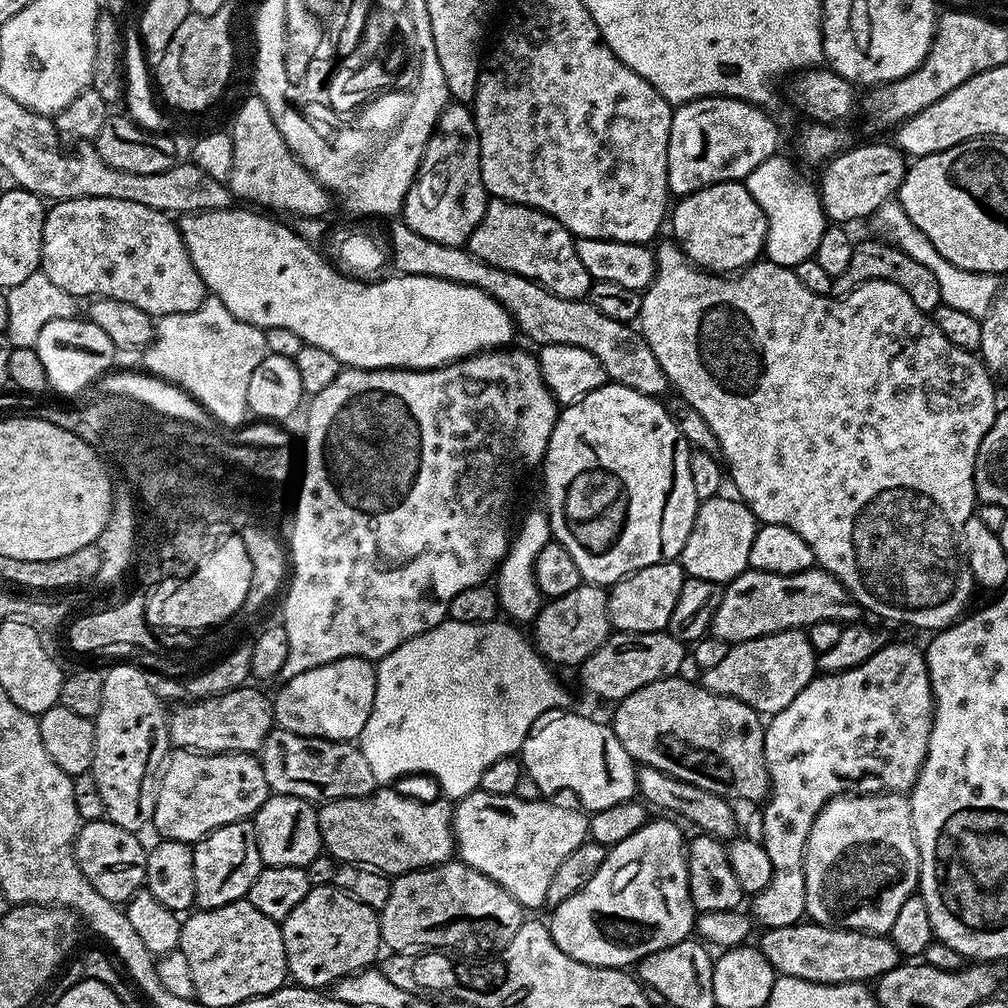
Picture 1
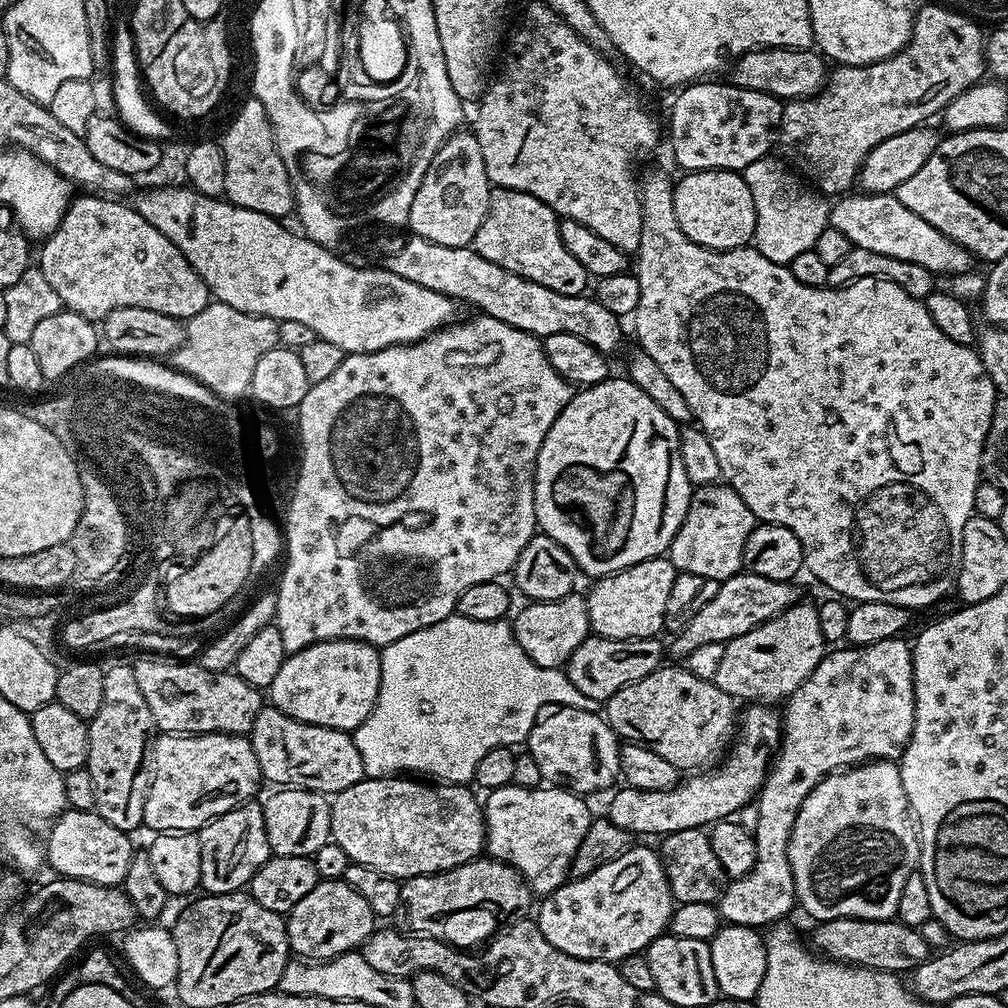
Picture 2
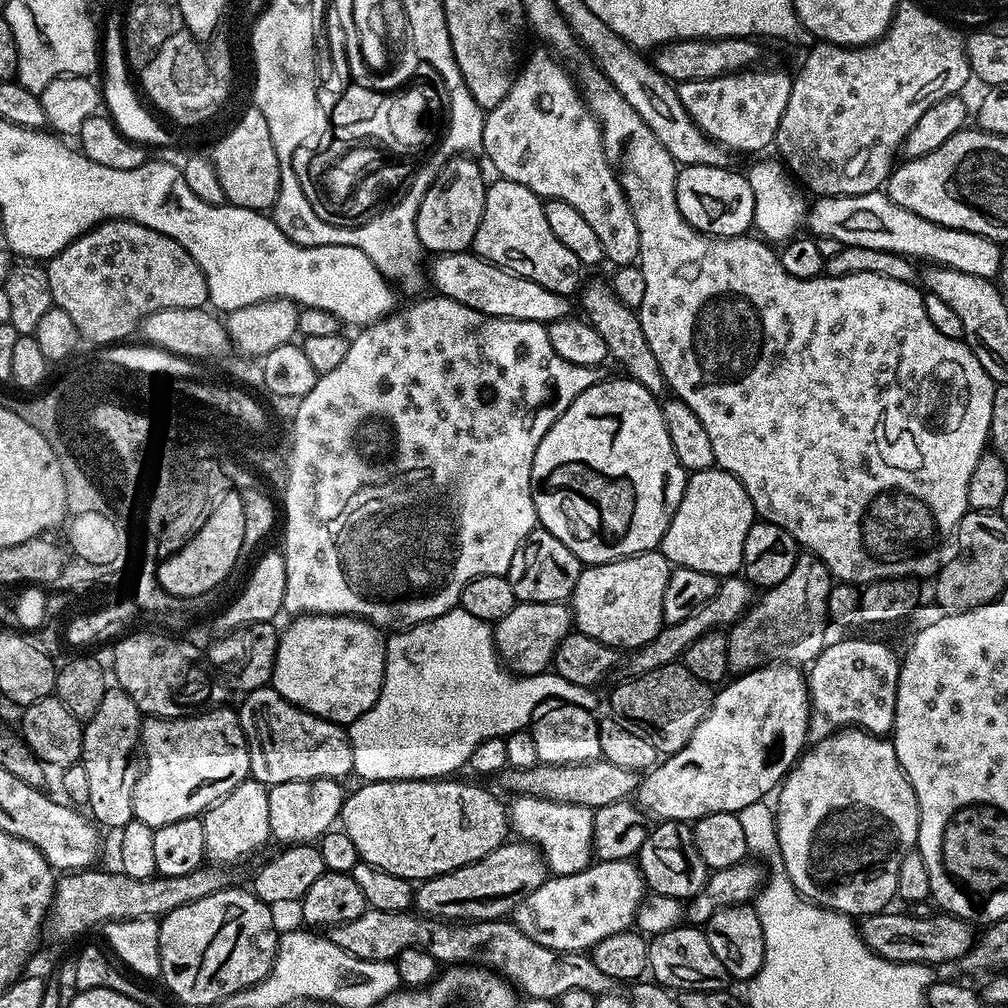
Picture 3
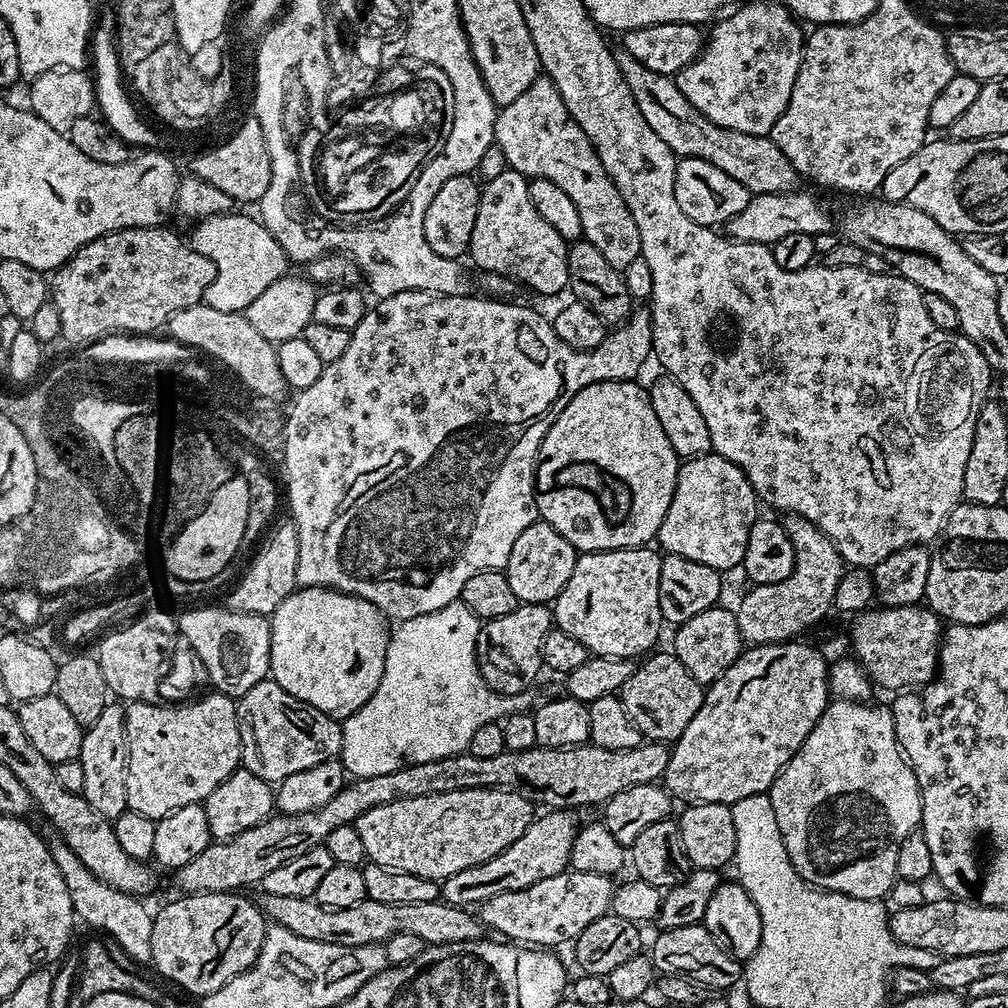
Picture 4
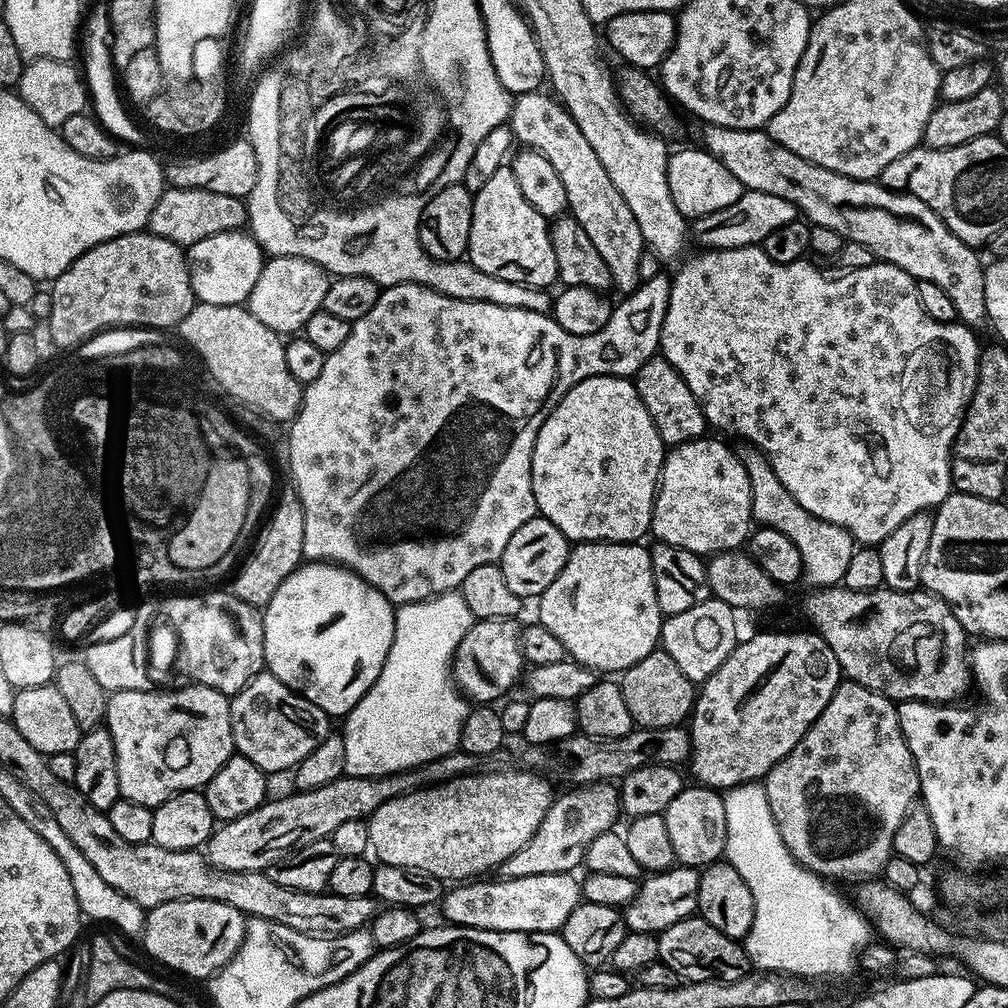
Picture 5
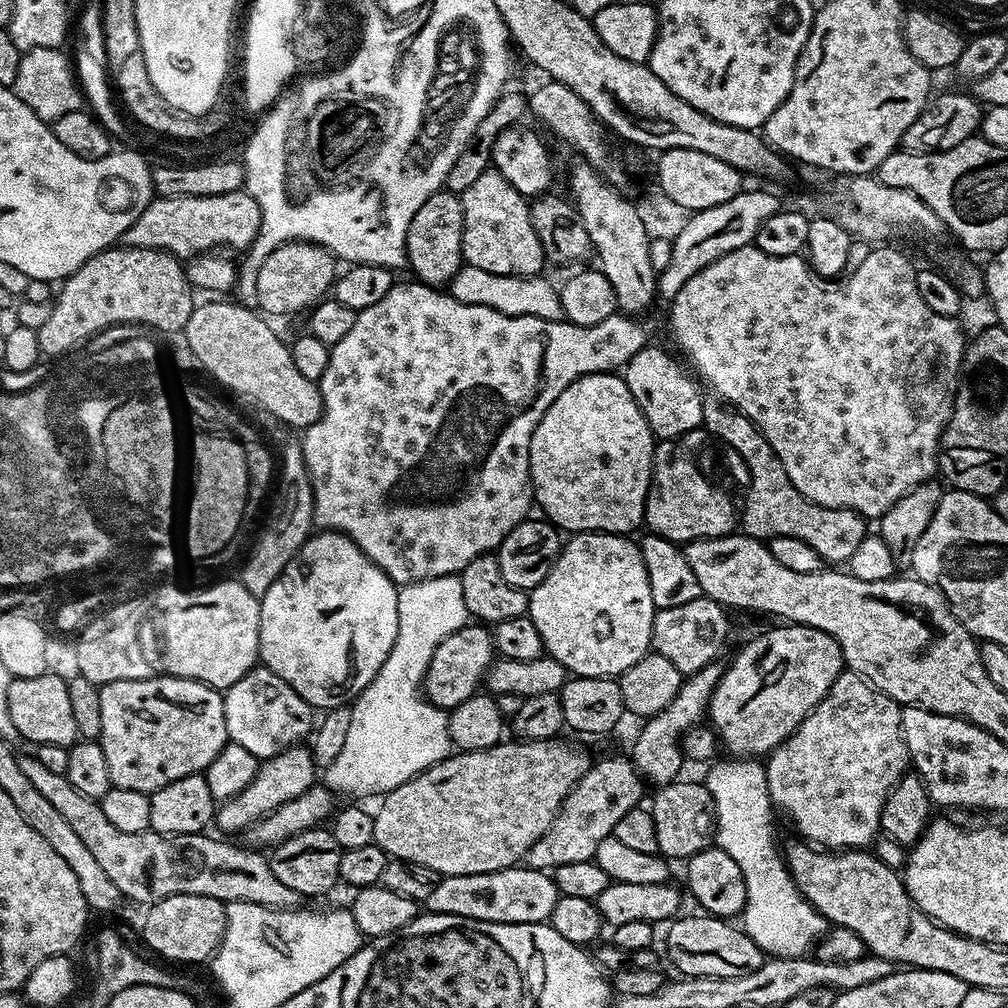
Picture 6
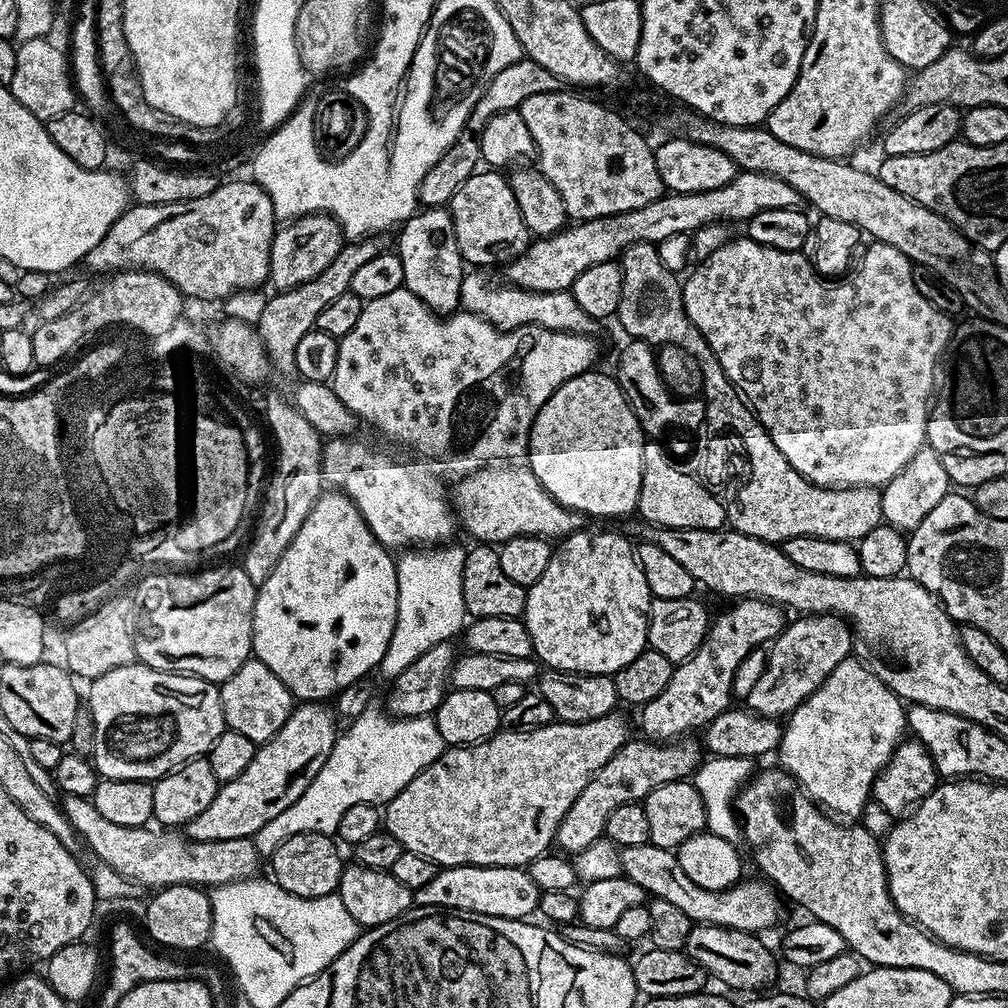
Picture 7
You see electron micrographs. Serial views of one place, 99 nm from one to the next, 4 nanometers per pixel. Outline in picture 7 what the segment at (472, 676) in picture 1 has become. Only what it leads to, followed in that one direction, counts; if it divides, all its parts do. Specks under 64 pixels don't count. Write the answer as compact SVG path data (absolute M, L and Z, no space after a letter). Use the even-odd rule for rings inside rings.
M424 546L419 550L408 550L404 557L396 560L398 602L396 603L396 625L390 638L390 646L382 658L379 675L394 678L402 674L426 650L436 644L459 637L466 624L464 599L462 598L462 570L465 549L452 546ZM376 706L368 708L362 715L357 716L354 722L347 725L348 729L345 732L343 729L337 735L336 745L330 750L330 758L326 758L326 762L322 766L322 770L318 770L314 782L310 782L310 786L306 786L302 798L298 798L298 802L294 802L286 810L282 810L282 814L278 814L278 818L270 818L270 822L266 822L266 826L262 826L262 830L256 832L254 843L261 857L271 858L274 850L278 846L282 846L282 842L286 842L286 838L290 838L294 834L313 832L323 836L332 836L338 830L338 822L342 822L342 814L346 814L346 810L350 810L350 806L359 804L380 806L392 800L423 768L430 766L446 751L442 734L438 734L436 729L435 719L401 720L393 718L387 711L379 712L378 708Z

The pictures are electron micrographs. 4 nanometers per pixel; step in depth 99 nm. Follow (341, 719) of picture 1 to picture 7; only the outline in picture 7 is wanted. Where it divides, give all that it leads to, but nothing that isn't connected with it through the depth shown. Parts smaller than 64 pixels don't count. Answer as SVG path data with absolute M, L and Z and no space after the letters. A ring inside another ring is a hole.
M328 490L321 495L320 499L317 500L315 506L310 510L310 514L306 518L306 522L302 522L302 530L298 530L298 534L294 534L294 538L290 542L290 546L282 554L282 558L274 566L274 570L266 578L266 582L259 585L256 594L256 605L254 606L254 614L252 615L252 650L255 659L263 662L269 670L279 678L292 691L293 697L300 702L328 702L331 701L335 696L340 693L346 686L350 686L354 682L365 679L369 675L368 671L379 669L382 658L386 654L386 650L390 646L390 638L394 634L394 626L396 625L396 603L398 602L398 582L396 581L396 560L394 559L393 553L389 549L385 548L383 544L380 544L374 538L374 534L366 526L366 522L362 518L362 514L354 506L352 499L343 492L335 490Z

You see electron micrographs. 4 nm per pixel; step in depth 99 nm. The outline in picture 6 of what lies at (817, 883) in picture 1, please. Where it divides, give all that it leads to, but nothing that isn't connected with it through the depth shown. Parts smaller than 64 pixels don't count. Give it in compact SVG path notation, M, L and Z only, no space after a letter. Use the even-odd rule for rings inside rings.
M845 670L841 672L840 677L832 683L830 690L814 706L814 710L798 726L790 738L786 738L778 747L767 757L766 767L768 770L768 793L772 799L773 805L780 808L796 823L796 828L801 832L803 839L813 846L819 846L824 850L864 850L877 839L880 832L880 815L884 809L884 803L888 797L888 792L895 786L900 779L909 771L910 761L908 758L908 747L902 734L902 714L901 705L897 704L886 694L882 694L877 688L872 687L868 681L864 680L856 672Z

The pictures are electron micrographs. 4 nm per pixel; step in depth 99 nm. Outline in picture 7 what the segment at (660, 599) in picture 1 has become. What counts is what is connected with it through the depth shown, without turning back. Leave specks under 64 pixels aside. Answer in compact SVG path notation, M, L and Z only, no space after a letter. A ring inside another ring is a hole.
M588 531L574 532L555 545L550 566L546 566L542 578L527 589L522 619L530 634L535 659L545 669L612 676L648 647L648 611L654 597L650 586L646 586L646 574L642 574L636 560L633 541L628 541L620 532Z

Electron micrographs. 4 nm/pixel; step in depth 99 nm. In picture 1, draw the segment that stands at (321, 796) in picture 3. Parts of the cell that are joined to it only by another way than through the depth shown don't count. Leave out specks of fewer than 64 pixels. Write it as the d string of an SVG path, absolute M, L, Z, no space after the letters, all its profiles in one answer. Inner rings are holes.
M269 795L252 820L258 838L258 854L263 867L298 866L307 868L314 858L321 855L318 808L313 801L297 796Z

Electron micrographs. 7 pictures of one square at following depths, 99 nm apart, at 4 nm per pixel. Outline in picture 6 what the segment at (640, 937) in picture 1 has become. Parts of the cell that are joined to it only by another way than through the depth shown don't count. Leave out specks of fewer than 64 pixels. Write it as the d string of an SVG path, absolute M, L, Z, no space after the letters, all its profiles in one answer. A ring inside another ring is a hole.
M527 866L503 868L486 874L446 876L434 886L430 898L422 901L429 912L454 914L503 924L542 924L551 917L554 902L561 896L553 877L547 871Z

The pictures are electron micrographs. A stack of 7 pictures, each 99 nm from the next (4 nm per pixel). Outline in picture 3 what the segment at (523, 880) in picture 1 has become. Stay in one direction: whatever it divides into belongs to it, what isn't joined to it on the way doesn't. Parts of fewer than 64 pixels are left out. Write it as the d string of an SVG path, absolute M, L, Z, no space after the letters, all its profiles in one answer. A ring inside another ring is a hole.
M516 796L513 804L507 805L508 823L521 841L531 844L544 858L547 871L552 876L578 874L593 863L592 821L593 809L577 804L559 804L546 798Z

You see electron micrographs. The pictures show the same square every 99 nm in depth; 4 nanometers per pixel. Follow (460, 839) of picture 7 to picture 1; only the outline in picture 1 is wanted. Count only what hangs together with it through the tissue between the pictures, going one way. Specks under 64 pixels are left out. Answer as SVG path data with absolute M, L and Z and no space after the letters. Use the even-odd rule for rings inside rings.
M380 786L369 796L323 801L318 808L318 830L323 851L340 864L363 864L392 878L402 872L434 868L437 864L446 864L453 859L456 847L456 838L452 834L453 805L444 798L415 800L394 789L392 786Z

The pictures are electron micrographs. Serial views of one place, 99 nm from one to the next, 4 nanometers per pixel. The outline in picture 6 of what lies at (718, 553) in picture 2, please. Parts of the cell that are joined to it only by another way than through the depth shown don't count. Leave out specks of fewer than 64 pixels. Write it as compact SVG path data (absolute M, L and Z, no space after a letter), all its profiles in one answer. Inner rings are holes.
M660 440L656 444L656 454L652 465L652 485L648 487L648 497L644 507L644 524L647 531L654 536L661 536L667 540L673 540L681 546L692 540L702 538L718 538L729 535L738 524L738 508L732 505L732 500L720 488L715 488L704 477L704 472L691 460L692 452L688 448L680 447L677 441Z

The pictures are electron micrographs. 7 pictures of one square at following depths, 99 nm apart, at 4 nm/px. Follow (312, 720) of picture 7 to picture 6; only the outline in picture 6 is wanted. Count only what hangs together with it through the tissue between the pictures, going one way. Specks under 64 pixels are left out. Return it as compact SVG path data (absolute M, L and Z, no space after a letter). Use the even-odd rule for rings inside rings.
M297 746L288 748L282 754L272 756L270 759L263 761L260 769L256 772L254 782L242 790L232 800L223 801L218 808L218 824L220 820L221 833L232 834L228 832L240 832L252 827L259 822L263 816L269 816L278 806L298 798L307 788L313 787L318 780L318 765L312 759L311 751L307 747Z

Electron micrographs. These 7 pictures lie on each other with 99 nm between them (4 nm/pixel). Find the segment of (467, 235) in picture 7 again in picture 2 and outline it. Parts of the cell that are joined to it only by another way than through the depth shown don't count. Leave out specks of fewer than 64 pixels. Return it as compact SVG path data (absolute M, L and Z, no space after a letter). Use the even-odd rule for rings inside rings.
M493 187L486 218L482 218L482 226L478 226L478 234L474 234L470 247L482 254L482 258L494 262L494 266L502 266L522 278L538 282L546 286L546 290L578 296L587 289L584 287L590 284L590 277L582 262L562 246L559 226L554 209L534 198L534 194Z

